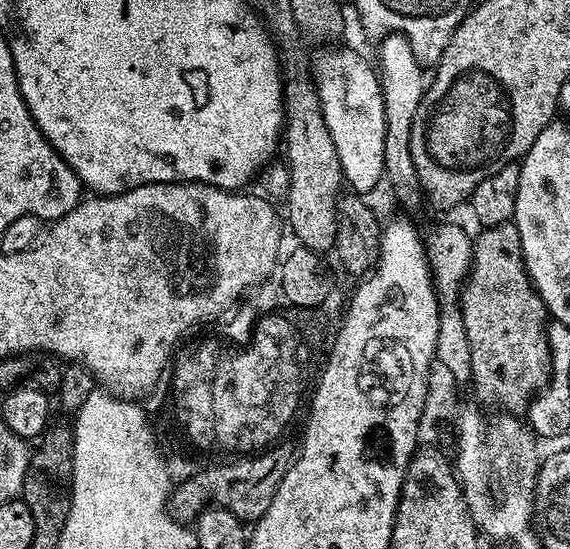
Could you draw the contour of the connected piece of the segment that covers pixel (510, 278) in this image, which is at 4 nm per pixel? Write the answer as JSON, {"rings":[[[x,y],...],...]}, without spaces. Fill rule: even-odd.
{"rings":[[[516,223],[486,227],[480,233],[473,239],[472,267],[459,296],[471,349],[471,387],[506,412],[521,413],[552,377],[545,302],[529,280]]]}

